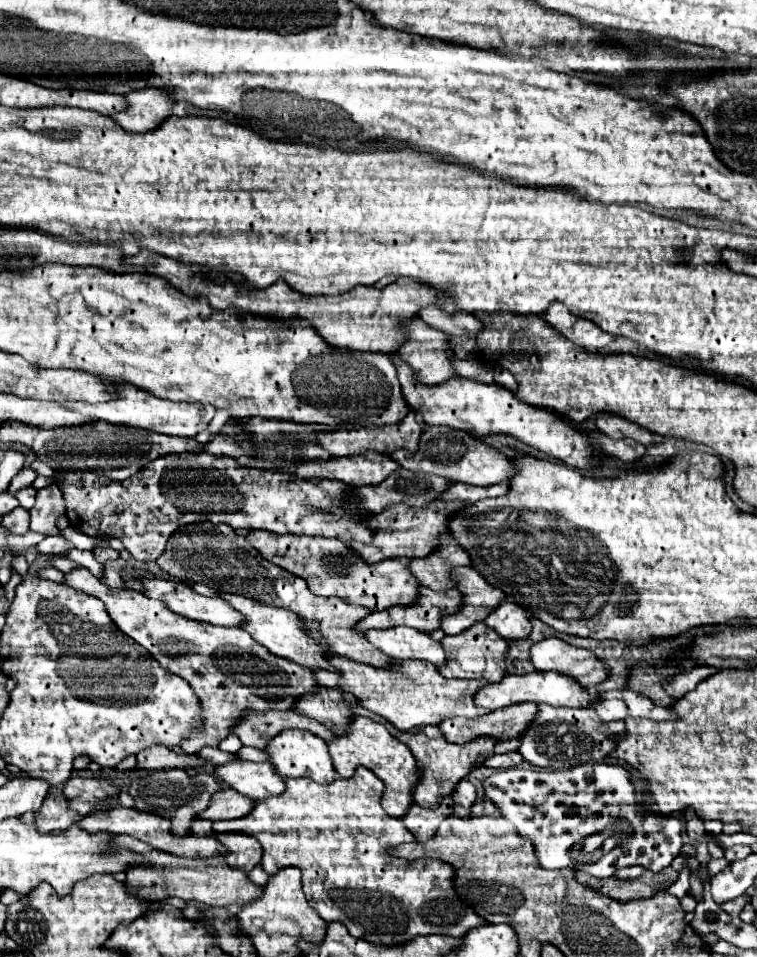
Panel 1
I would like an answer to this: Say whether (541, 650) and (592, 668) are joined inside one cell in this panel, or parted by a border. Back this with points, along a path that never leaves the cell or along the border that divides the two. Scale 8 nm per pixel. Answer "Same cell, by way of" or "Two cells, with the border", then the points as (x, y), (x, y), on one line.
Same cell, by way of (580, 664)

